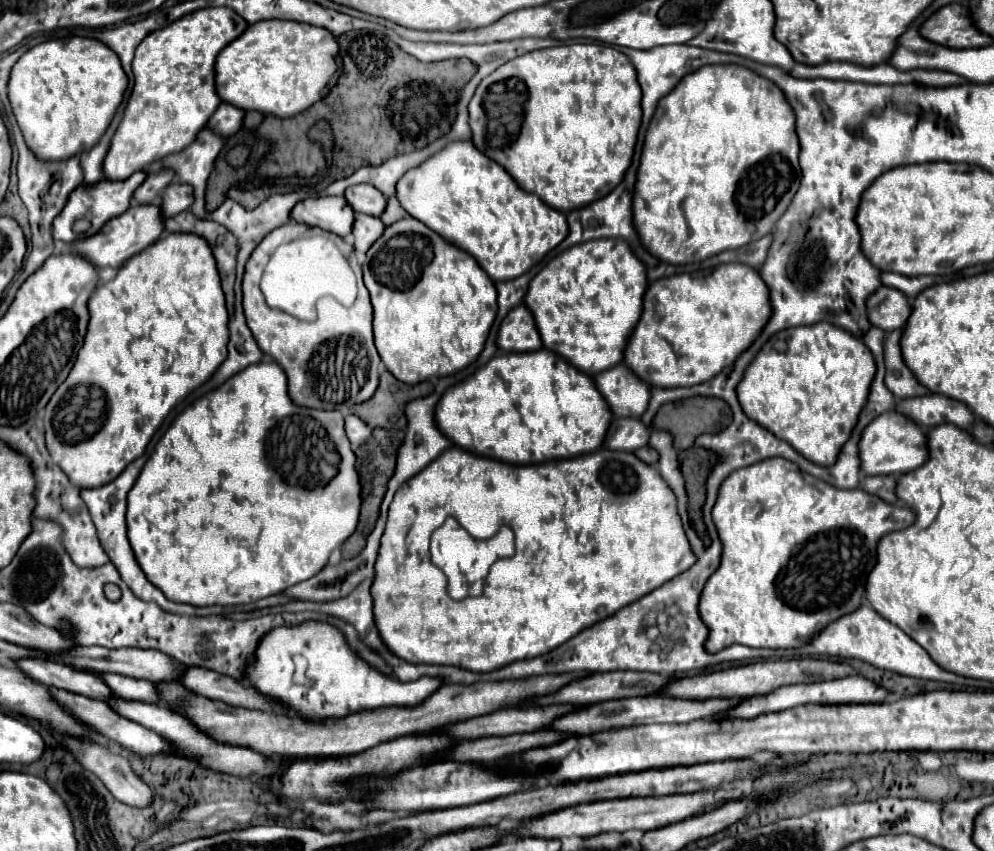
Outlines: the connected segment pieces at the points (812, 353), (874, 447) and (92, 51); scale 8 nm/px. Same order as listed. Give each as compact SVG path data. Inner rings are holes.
M833 324L797 326L767 340L737 386L743 412L789 442L801 456L833 466L867 404L877 364L869 348Z
M891 410L877 416L863 432L861 442L861 470L867 476L875 474L905 474L913 468L919 468L929 458L929 448L925 444L925 432L913 422L911 418L905 418L901 412Z
M83 36L51 39L27 50L11 70L9 100L27 146L41 160L77 156L105 134L127 88L117 54L99 40Z

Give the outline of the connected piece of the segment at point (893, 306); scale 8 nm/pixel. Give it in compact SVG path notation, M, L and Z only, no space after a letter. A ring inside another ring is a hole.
M881 286L875 292L875 296L869 298L867 310L869 310L869 320L873 326L877 326L885 332L893 332L907 324L909 312L911 312L911 302L903 292Z

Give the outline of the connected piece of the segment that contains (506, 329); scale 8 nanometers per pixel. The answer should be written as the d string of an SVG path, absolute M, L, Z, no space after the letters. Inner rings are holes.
M517 306L507 314L499 328L497 346L507 352L529 352L543 348L541 334L535 326L535 318L527 306Z

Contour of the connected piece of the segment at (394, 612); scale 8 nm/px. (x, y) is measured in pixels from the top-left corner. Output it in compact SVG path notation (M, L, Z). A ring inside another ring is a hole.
M451 446L439 458L435 458L427 468L423 468L417 476L407 480L397 490L397 494L389 506L389 520L387 520L385 534L381 538L379 558L375 564L375 582L373 582L375 624L377 624L379 634L385 640L385 644L399 658L405 658L409 662L425 662L425 664L449 664L449 666L469 668L473 672L489 672L489 670L497 670L497 668L517 662L517 660L535 658L535 656L551 652L553 648L561 646L563 642L573 638L583 628L589 628L591 624L595 624L599 620L605 620L607 616L621 610L623 606L639 600L641 596L645 596L651 590L659 588L661 584L669 582L677 574L689 570L695 564L695 560L697 558L693 556L685 530L681 528L681 518L677 516L677 498L673 496L673 490L665 484L665 480L657 472L657 468L641 462L633 452L609 452L609 448L599 448L597 452L583 454L579 458L551 460L545 464L529 464L529 466L513 466L507 462L493 460L493 458L475 456L459 446ZM447 516L453 516L467 532L471 532L477 538L493 536L501 524L511 526L515 532L517 554L513 558L503 558L491 566L491 572L485 582L485 592L477 598L465 598L461 602L455 602L445 592L445 584L431 584L427 580L429 572L435 570L431 564L431 554L429 554L429 538L431 538L433 530L437 530L447 520Z

